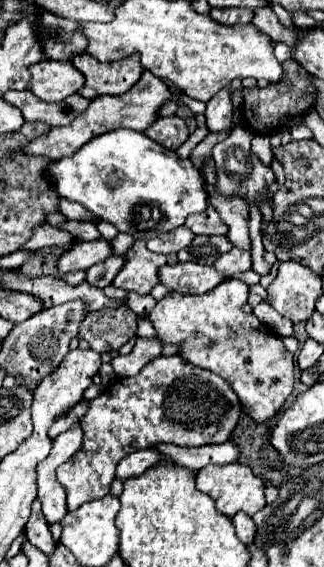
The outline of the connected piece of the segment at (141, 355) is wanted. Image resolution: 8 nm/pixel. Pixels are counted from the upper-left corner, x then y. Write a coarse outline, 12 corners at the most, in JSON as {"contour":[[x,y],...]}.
{"contour":[[137,338],[127,356],[111,360],[117,376],[137,374],[161,354],[155,340]]}

